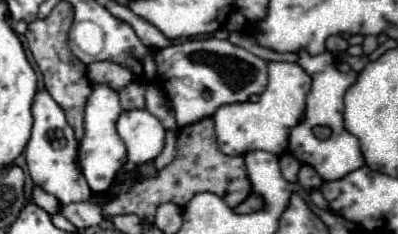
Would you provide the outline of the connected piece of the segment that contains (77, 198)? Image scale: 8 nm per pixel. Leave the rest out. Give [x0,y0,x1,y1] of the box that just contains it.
[25,90,143,204]

